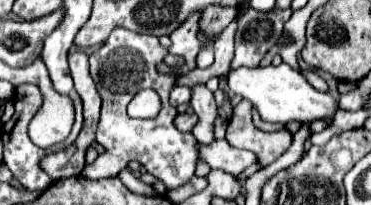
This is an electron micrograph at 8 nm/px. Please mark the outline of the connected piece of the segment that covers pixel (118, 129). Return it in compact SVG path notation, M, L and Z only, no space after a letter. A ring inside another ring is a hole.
M115 29L107 39L107 43L103 43L101 49L89 55L91 77L103 99L95 141L101 143L107 151L105 155L99 155L95 163L85 165L85 169L81 171L83 177L87 179L117 177L117 173L125 169L129 161L139 161L151 175L163 179L167 189L175 189L187 183L189 177L195 173L197 141L191 133L181 133L173 125L177 111L175 107L169 105L169 91L173 87L175 75L161 75L155 69L155 65L163 61L167 53L169 51L161 47L159 37L145 33L131 33L127 29ZM145 87L157 91L157 95L161 97L161 111L155 119L131 119L127 115L127 105L135 97L135 93Z

